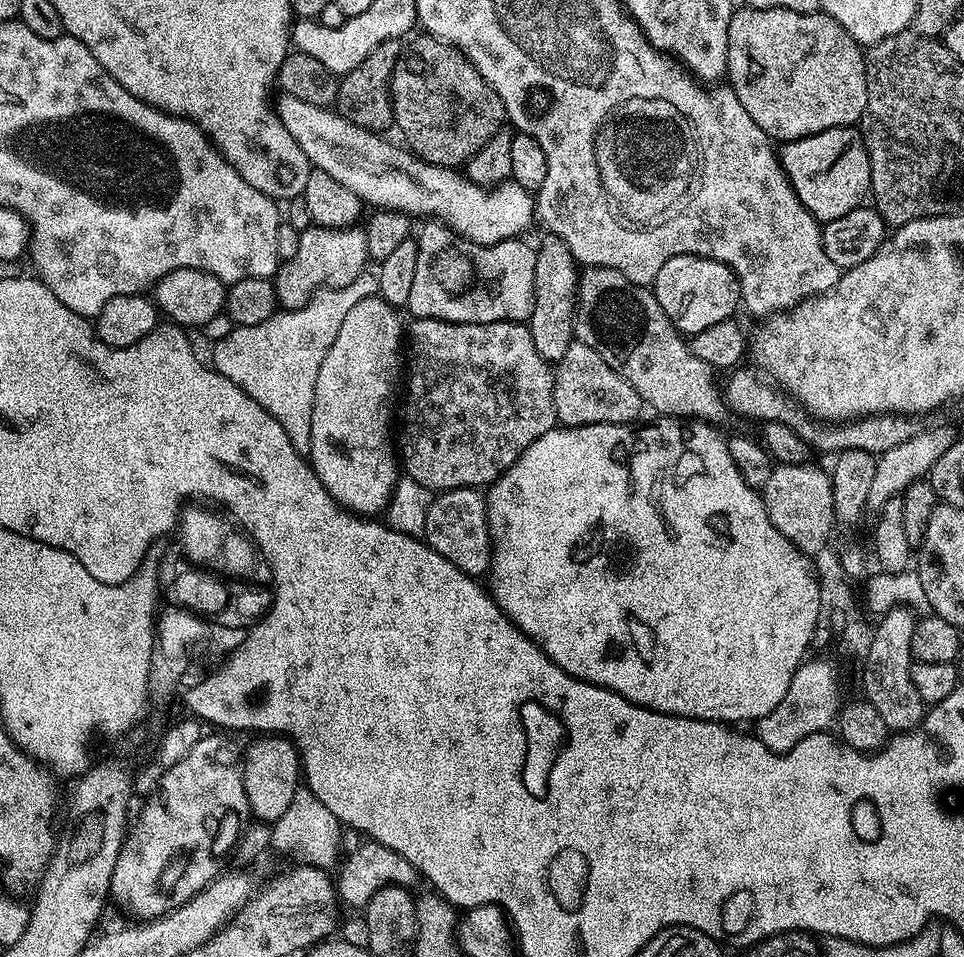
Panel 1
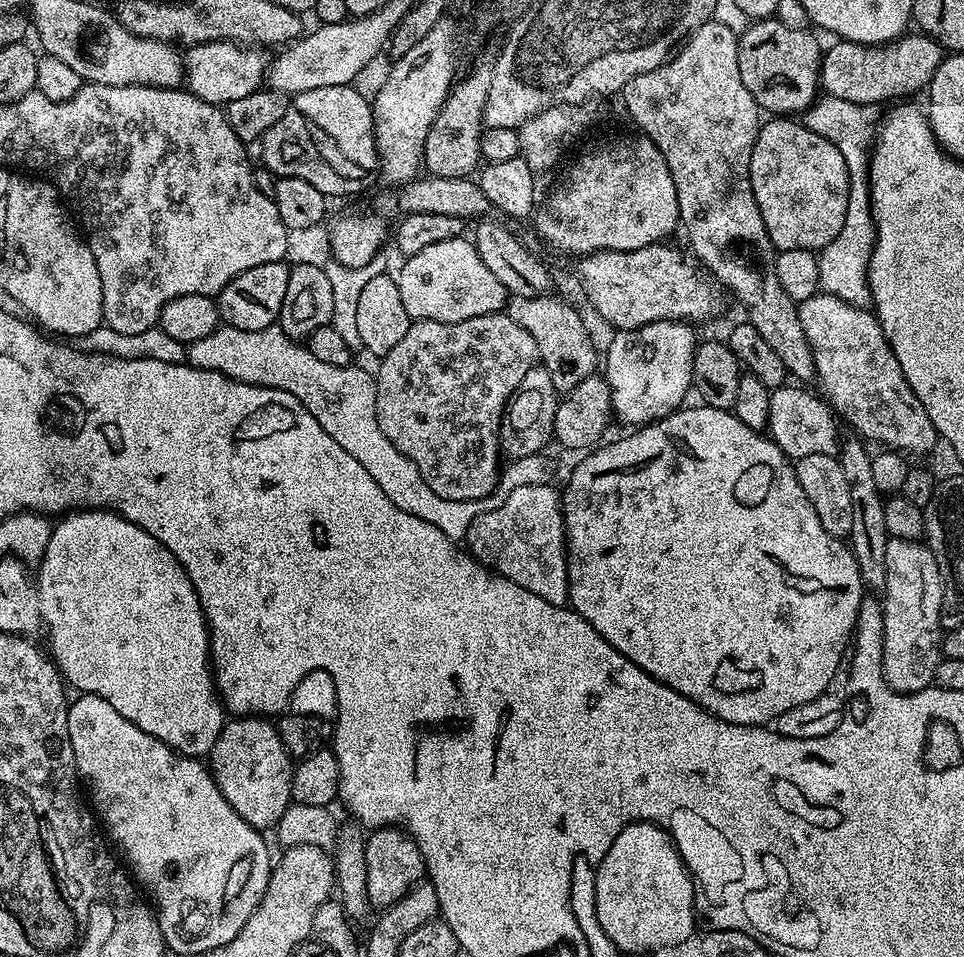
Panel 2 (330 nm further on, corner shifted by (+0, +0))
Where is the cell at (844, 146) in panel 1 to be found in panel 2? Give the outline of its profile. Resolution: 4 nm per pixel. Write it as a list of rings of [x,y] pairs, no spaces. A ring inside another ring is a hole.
[[[799,119],[769,120],[772,120],[769,124],[768,121],[761,123],[754,150],[750,154],[750,186],[758,202],[762,222],[766,224],[766,234],[770,236],[773,249],[781,252],[816,252],[834,242],[834,238],[838,238],[838,230],[842,230],[842,222],[846,222],[846,202],[852,185],[848,179],[846,162],[834,142],[830,142],[822,134],[814,134],[814,130],[810,130]]]

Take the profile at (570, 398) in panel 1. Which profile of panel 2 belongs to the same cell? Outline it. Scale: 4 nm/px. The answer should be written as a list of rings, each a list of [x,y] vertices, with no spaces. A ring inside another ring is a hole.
[[[552,295],[512,296],[506,311],[518,326],[522,326],[522,330],[526,330],[526,334],[530,334],[530,338],[534,338],[539,363],[550,370],[550,382],[554,382],[557,393],[563,394],[574,390],[578,382],[593,376],[598,368],[598,352],[596,356],[596,344],[579,310]]]

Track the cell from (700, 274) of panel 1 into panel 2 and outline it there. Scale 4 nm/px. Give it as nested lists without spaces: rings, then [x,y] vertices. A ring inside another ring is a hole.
[[[683,320],[650,322],[641,328],[626,328],[615,333],[616,340],[608,344],[608,353],[602,356],[602,375],[612,391],[612,411],[617,421],[628,426],[653,424],[672,412],[679,412],[692,388],[692,363],[698,336],[692,333],[693,325]]]

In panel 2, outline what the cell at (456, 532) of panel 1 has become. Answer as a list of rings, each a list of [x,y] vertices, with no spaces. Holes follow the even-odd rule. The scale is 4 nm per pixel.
[[[552,484],[518,486],[518,490],[505,498],[502,506],[494,506],[494,510],[480,511],[468,530],[466,548],[495,575],[504,576],[510,582],[522,586],[522,590],[538,594],[538,598],[546,598],[546,602],[562,608],[568,604],[568,550],[564,543],[562,496],[554,489]]]

